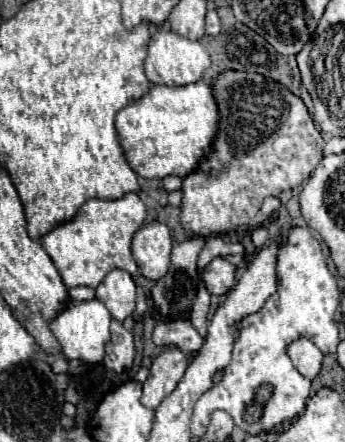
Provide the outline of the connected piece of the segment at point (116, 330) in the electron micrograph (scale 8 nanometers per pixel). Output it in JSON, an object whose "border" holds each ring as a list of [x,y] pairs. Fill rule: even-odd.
{"border":[[[113,320],[111,322],[111,340],[107,342],[103,364],[105,364],[105,368],[121,374],[133,366],[133,360],[135,360],[133,334],[127,332],[121,322]]]}

